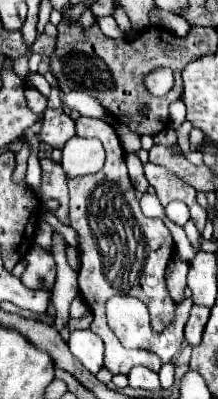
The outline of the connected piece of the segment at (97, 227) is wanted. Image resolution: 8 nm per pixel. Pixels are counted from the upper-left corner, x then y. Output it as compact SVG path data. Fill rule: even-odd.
M80 117L76 121L76 135L102 139L106 149L106 163L98 173L80 175L70 179L70 227L80 235L80 271L78 283L80 293L90 307L94 321L90 329L104 341L104 367L112 375L128 375L132 367L144 365L150 371L160 371L160 361L156 353L146 349L124 349L112 329L106 323L104 303L112 295L132 295L138 297L150 311L150 325L154 331L164 331L176 317L176 303L166 289L166 265L174 255L174 239L170 229L162 219L150 219L140 211L134 185L126 171L124 149L114 127L99 119Z

